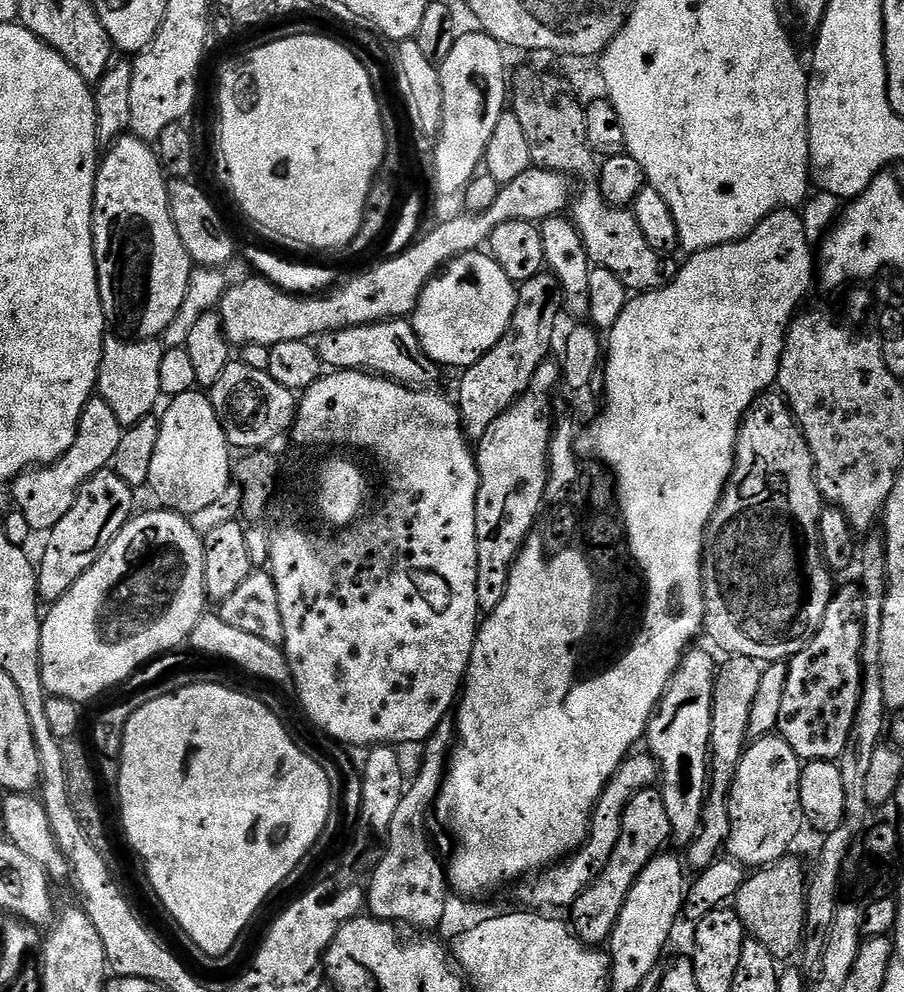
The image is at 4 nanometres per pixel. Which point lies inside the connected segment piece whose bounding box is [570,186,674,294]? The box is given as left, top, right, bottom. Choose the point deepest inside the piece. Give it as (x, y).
(612, 239)

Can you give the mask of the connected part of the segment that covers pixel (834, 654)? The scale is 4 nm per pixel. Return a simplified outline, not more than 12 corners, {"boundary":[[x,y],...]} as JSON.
{"boundary":[[833,607],[787,661],[776,732],[839,761],[864,681],[862,628]]}

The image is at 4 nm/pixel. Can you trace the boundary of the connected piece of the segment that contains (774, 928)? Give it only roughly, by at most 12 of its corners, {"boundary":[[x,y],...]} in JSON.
{"boundary":[[806,868],[753,871],[734,899],[745,933],[777,962],[801,951]]}

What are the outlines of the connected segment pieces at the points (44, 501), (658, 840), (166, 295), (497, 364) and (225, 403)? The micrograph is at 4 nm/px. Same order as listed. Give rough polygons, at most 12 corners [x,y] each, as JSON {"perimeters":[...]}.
{"perimeters":[[[89,400],[74,446],[10,485],[15,511],[47,534],[118,454],[125,425]],[[660,791],[634,794],[600,877],[572,903],[585,944],[611,941],[626,894],[669,847]],[[125,134],[96,169],[104,319],[155,340],[193,262],[157,149]],[[558,278],[523,281],[506,334],[454,399],[478,442],[549,359]],[[229,362],[210,399],[233,449],[291,429],[297,397]]]}

